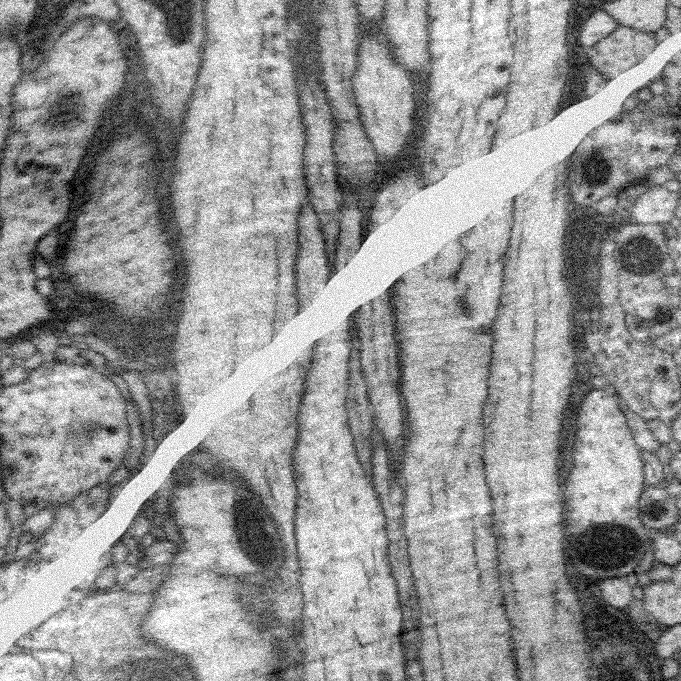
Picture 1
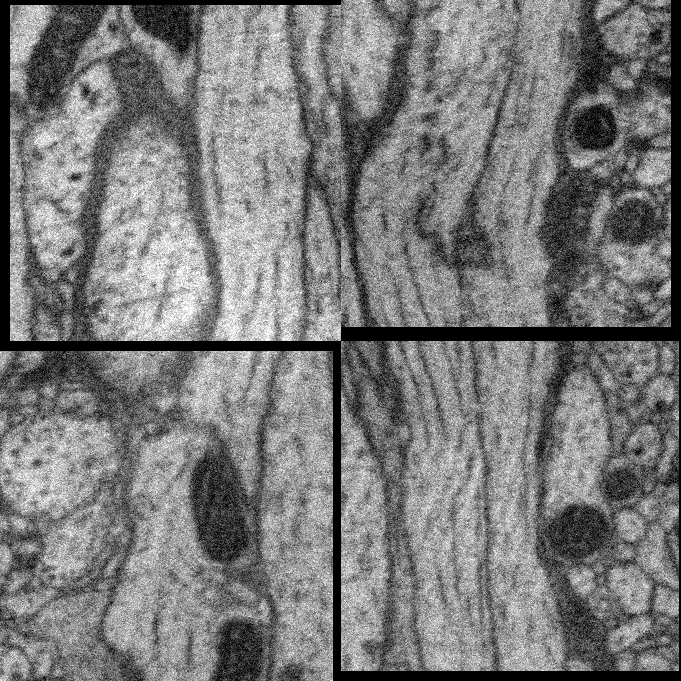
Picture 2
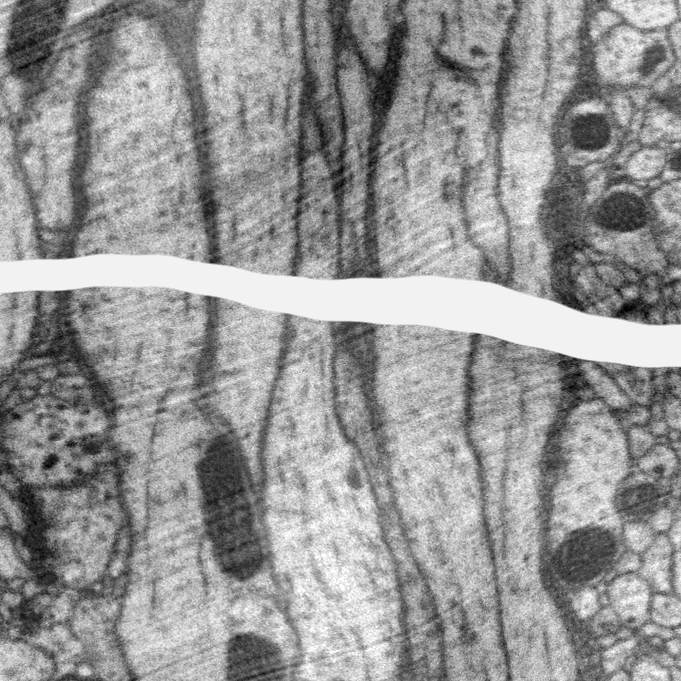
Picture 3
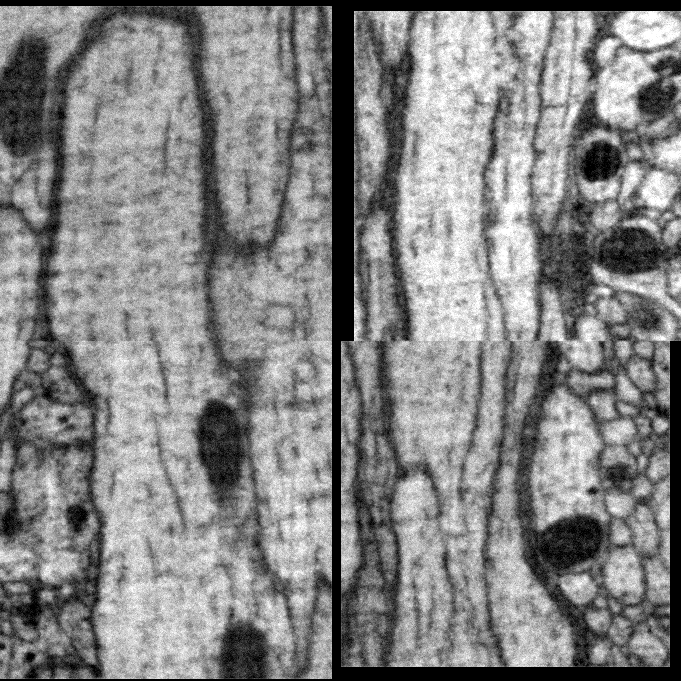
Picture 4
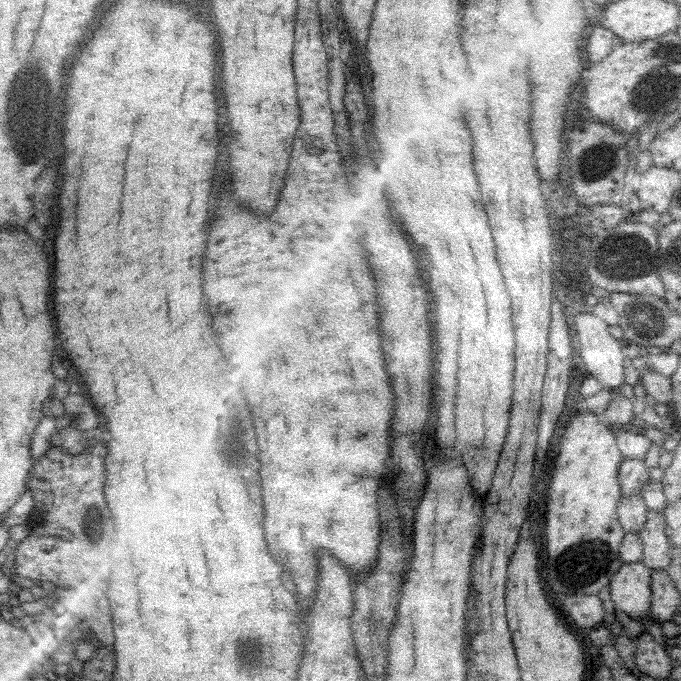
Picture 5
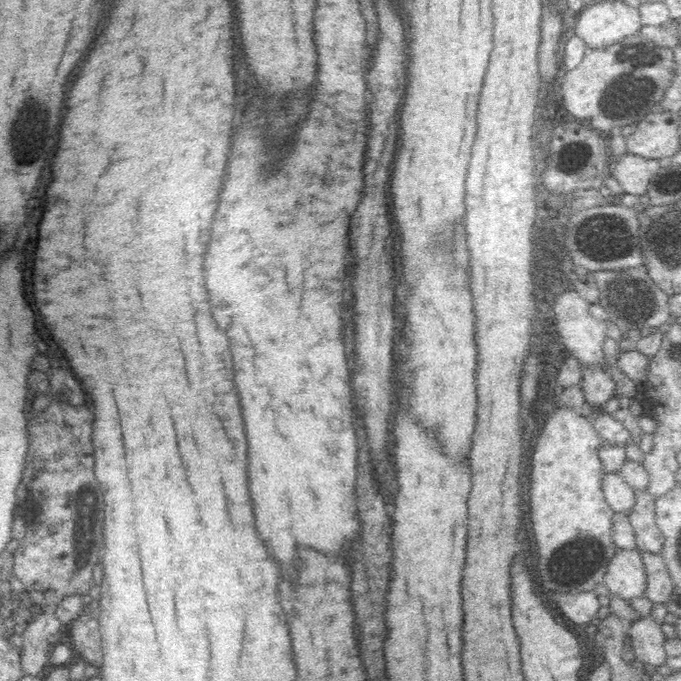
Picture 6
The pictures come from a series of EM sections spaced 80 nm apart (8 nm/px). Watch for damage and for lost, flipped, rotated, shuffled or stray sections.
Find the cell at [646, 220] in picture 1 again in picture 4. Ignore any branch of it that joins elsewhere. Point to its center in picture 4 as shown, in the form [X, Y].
[659, 189]

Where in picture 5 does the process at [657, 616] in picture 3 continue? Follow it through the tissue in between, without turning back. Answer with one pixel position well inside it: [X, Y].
[666, 602]

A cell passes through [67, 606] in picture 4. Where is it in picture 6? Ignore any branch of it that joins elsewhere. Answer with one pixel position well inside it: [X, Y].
[86, 632]

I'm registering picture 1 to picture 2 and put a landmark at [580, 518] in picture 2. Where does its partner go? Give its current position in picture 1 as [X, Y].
[612, 537]

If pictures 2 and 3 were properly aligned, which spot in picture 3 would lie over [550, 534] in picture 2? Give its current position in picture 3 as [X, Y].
[557, 557]

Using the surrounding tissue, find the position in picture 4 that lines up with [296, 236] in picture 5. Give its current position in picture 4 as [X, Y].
[291, 247]

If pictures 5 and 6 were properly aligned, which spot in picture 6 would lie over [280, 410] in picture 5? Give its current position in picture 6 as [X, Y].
[269, 400]

